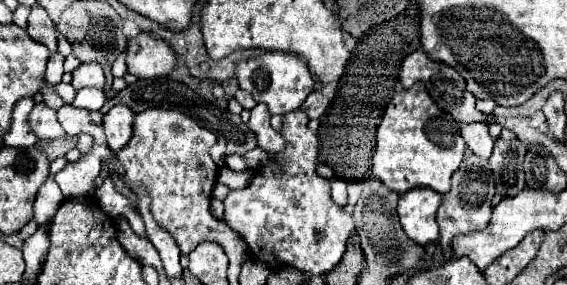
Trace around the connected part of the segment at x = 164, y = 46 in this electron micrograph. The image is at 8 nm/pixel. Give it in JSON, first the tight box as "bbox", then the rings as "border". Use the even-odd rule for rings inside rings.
{"bbox":[127,32,175,78],"border":[[[139,32],[127,42],[127,68],[137,78],[167,76],[175,66],[171,46],[147,32]]]}

